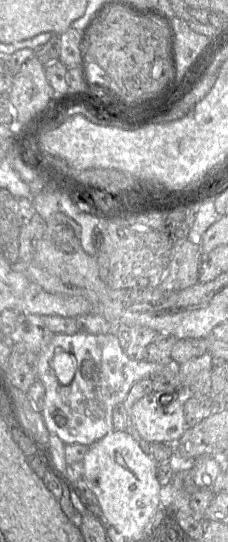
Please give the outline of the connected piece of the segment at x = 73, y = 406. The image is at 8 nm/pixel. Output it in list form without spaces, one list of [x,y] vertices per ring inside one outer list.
[[[82,331],[73,335],[54,334],[38,354],[38,379],[45,387],[41,414],[49,432],[57,435],[65,444],[88,447],[114,430],[113,409],[124,402],[136,381],[170,369],[170,366],[147,359],[130,359],[123,352],[113,331],[106,334],[88,334]]]

